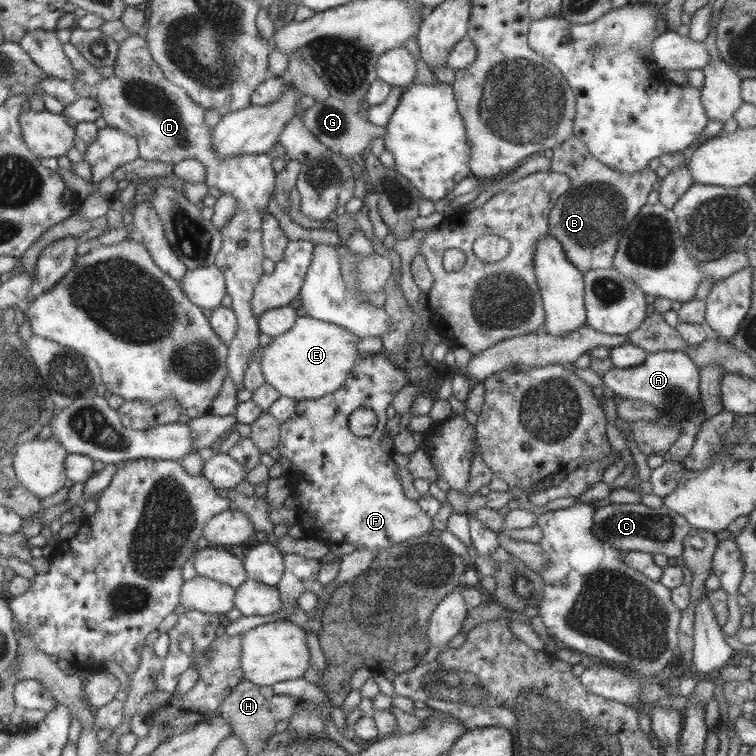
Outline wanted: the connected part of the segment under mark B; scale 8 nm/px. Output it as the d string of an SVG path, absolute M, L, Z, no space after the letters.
M570 137L552 151L549 171L567 176L570 188L549 210L550 236L561 244L567 260L581 274L591 269L612 268L619 237L647 202L653 182L659 179L648 165L634 174L620 174L599 163L579 138Z

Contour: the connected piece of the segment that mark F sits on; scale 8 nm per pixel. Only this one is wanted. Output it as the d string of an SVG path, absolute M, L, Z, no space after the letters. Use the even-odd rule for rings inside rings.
M375 354L362 355L351 367L342 386L317 399L299 400L294 413L280 423L279 440L276 448L280 456L289 460L291 466L286 474L291 495L299 499L297 505L298 524L305 532L329 542L347 542L355 549L385 550L394 544L406 541L433 530L431 517L419 508L417 501L403 494L401 480L397 475L397 464L392 454L385 453L380 445L381 436L385 436L385 410L394 400L393 396L409 381L405 372L392 364L387 358ZM357 408L367 408L375 413L377 426L369 436L355 436L348 429L348 416Z

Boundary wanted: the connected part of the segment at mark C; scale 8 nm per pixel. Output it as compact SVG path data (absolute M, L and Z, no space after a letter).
M610 503L596 507L593 512L591 531L598 539L609 543L621 552L641 551L649 554L665 554L669 558L677 558L682 552L683 538L691 530L691 525L672 510L660 507L649 508L641 503Z

